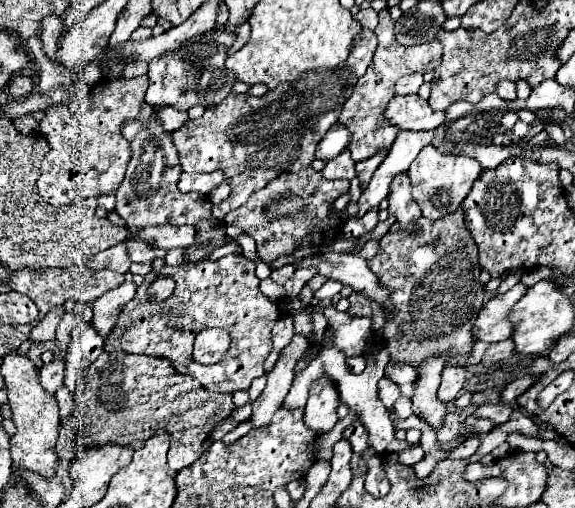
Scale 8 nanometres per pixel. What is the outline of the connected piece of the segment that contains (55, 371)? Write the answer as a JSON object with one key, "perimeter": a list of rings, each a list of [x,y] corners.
{"perimeter":[[[54,357],[52,363],[40,369],[40,381],[48,393],[56,393],[56,389],[64,383],[64,357]]]}

